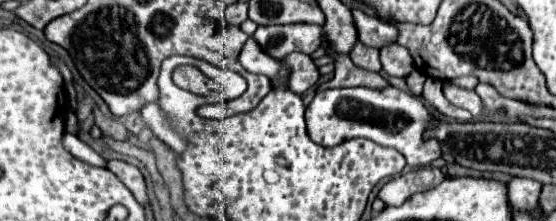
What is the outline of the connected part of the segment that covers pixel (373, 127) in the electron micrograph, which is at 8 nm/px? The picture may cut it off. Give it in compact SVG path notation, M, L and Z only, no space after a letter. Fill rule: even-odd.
M363 86L327 88L315 94L315 98L311 100L305 112L307 132L315 144L333 148L353 138L367 138L379 146L399 150L411 168L427 166L433 160L441 158L437 140L423 142L427 116L429 110L421 102L421 98L415 98L409 92L401 92L393 86L385 90L371 90Z

